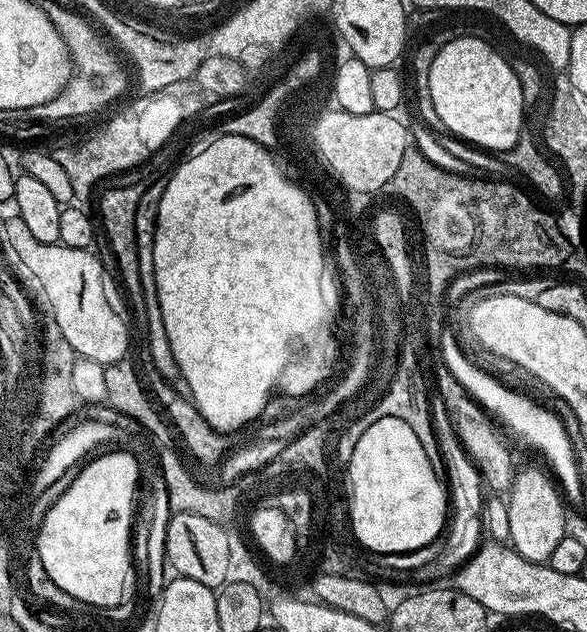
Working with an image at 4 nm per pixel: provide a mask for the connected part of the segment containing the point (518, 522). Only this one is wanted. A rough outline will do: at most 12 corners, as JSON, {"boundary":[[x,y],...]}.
{"boundary":[[521,469],[507,493],[509,541],[548,562],[567,536],[554,478]]}

